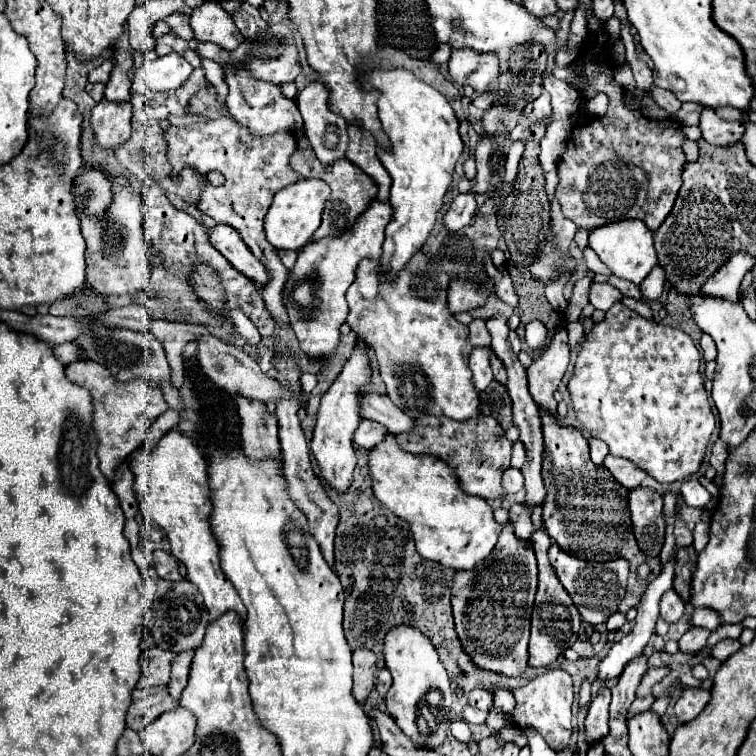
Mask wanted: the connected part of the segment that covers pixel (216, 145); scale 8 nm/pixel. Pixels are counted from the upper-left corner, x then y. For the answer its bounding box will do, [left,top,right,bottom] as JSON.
[163,84,301,326]

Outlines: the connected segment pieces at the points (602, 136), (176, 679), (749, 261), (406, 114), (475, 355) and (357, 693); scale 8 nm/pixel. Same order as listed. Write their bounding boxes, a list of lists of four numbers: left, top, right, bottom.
[[555,6,685,232],[167,652,193,702],[701,252,755,302],[361,68,463,276],[469,348,493,392],[353,648,375,704]]

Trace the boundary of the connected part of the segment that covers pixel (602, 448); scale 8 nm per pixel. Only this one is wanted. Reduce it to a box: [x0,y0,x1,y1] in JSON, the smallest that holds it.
[589,438,609,464]

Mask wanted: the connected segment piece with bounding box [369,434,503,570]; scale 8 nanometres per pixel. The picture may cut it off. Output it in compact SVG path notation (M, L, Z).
M387 434L385 440L381 440L375 448L369 452L369 476L373 480L373 494L381 500L395 516L405 520L411 526L417 552L425 560L439 562L453 570L471 570L477 562L487 558L497 544L499 532L503 526L495 522L493 508L483 500L481 496L467 494L451 466L443 462L441 458L435 458L431 454L409 454L403 448L399 448L395 434Z

